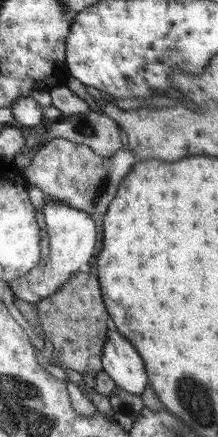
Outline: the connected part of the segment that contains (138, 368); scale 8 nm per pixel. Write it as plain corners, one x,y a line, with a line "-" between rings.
108,317
108,330
102,352
102,367
114,383
130,394
138,396
147,388
147,371
145,361
135,350
135,346
121,336
111,317

